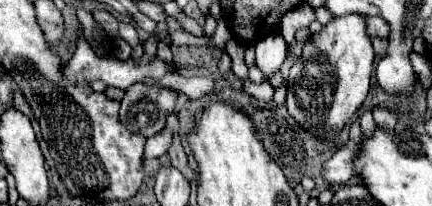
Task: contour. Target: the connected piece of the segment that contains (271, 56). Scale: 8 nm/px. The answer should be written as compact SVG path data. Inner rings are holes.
M275 30L273 34L259 38L255 43L255 66L265 74L265 78L269 74L275 74L287 54L287 44L281 36L279 30Z

